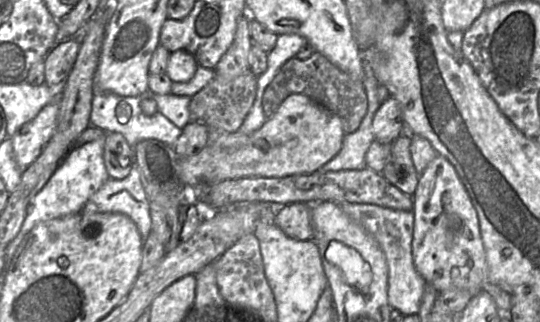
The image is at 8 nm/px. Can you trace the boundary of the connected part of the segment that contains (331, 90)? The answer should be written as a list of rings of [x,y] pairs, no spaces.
[[[317,51],[306,60],[291,58],[279,69],[265,89],[262,98],[263,111],[267,119],[271,118],[282,102],[292,94],[306,95],[336,114],[342,122],[345,135],[359,128],[368,109],[367,95],[362,81],[353,79]]]

